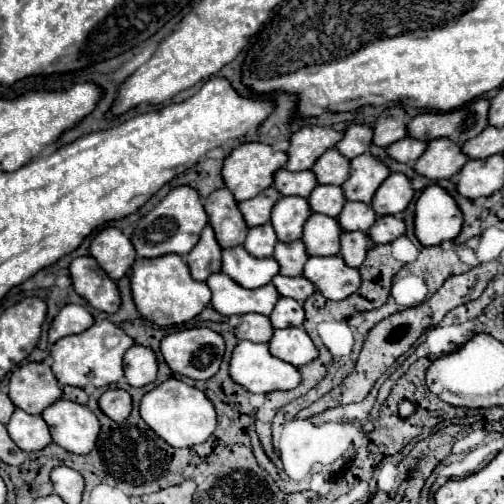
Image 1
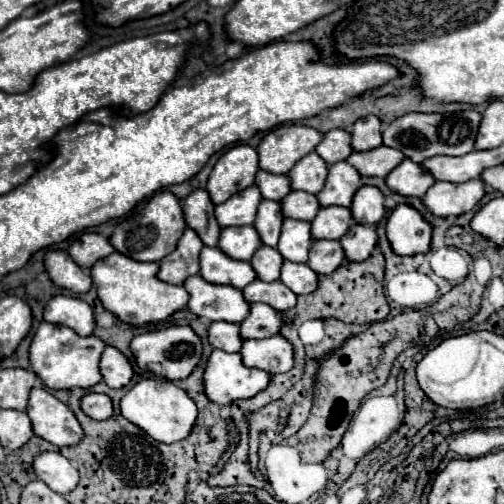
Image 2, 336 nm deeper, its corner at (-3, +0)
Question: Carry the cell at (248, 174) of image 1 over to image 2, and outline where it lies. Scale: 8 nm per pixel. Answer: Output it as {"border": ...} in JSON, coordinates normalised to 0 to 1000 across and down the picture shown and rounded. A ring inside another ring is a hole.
{"border":[[[472,286],[448,298],[417,353],[413,353],[413,385],[425,405],[448,401],[456,389],[496,373],[504,365],[504,349],[512,341],[512,298],[492,286]]]}

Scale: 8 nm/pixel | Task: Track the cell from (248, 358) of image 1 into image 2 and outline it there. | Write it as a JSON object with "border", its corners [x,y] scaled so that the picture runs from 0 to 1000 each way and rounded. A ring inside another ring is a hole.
{"border":[[[425,694],[405,738],[409,786],[429,802],[456,802],[476,790],[500,790],[532,770],[536,742],[480,722],[476,702]]]}

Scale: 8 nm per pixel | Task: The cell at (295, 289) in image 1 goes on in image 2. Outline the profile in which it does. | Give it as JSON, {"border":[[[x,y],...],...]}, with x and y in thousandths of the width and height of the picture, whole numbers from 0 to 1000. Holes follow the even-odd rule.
{"border":[[[504,556],[480,579],[492,599],[524,599],[524,603],[536,603],[552,619],[567,619],[587,607],[587,583],[556,556],[548,560]]]}

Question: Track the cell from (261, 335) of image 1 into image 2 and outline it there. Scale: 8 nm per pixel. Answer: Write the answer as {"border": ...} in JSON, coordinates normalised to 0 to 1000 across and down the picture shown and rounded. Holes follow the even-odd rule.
{"border":[[[421,639],[413,675],[425,690],[437,690],[444,698],[476,698],[484,679],[484,671],[476,667],[476,643],[460,639]]]}

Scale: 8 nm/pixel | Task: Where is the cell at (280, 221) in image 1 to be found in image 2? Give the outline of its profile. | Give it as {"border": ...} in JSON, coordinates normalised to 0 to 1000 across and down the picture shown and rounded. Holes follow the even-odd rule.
{"border":[[[520,397],[520,405],[512,409],[512,429],[508,429],[504,452],[512,456],[516,476],[528,488],[548,488],[552,484],[560,444],[563,444],[563,425],[560,425],[556,401]]]}

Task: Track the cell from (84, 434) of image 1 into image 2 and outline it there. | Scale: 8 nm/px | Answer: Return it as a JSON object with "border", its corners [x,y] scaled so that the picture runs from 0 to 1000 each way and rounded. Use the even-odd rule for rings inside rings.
{"border":[[[67,766],[63,778],[60,778],[60,794],[56,794],[56,810],[52,810],[52,821],[60,825],[63,833],[63,849],[67,849],[67,861],[87,869],[91,877],[103,877],[111,885],[151,885],[167,857],[163,857],[163,845],[159,837],[151,833],[147,817],[127,802],[119,798],[115,790],[107,790],[91,770],[83,766]]]}

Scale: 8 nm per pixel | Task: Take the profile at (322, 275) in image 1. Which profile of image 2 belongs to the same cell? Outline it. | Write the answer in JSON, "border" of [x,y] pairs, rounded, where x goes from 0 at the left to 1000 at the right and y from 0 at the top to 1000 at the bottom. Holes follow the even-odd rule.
{"border":[[[563,520],[556,556],[583,579],[583,583],[615,583],[631,571],[631,544],[611,524]]]}

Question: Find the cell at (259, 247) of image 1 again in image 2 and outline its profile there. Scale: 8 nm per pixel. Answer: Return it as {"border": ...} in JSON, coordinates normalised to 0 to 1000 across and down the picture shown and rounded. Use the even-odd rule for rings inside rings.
{"border":[[[504,448],[444,452],[437,464],[437,496],[464,516],[496,516],[516,484],[520,480]]]}

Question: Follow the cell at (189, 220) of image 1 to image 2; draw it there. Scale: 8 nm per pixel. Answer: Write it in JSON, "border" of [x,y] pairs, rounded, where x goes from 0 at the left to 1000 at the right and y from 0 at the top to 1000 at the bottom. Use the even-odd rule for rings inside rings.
{"border":[[[313,381],[286,405],[282,417],[258,425],[254,433],[230,444],[230,456],[218,468],[218,480],[238,504],[254,512],[317,520],[325,508],[345,500],[365,456],[369,456],[369,433],[361,421],[361,401],[341,381]]]}

